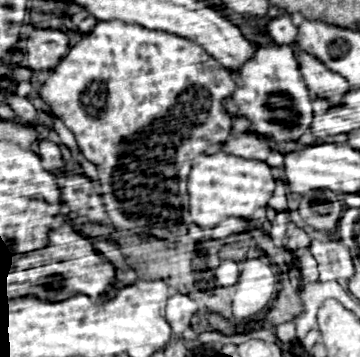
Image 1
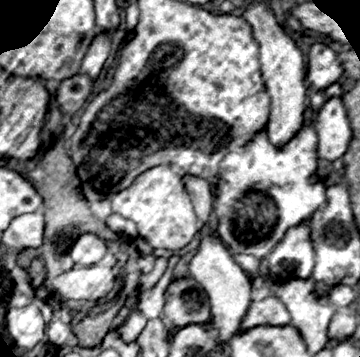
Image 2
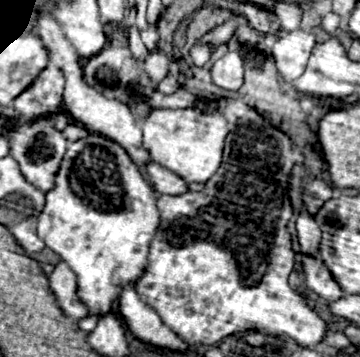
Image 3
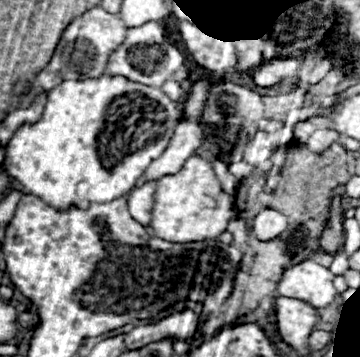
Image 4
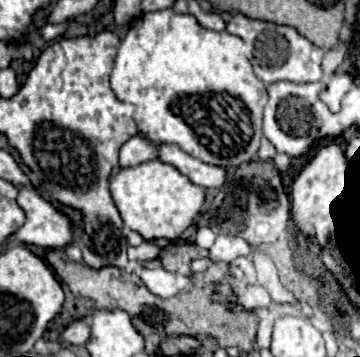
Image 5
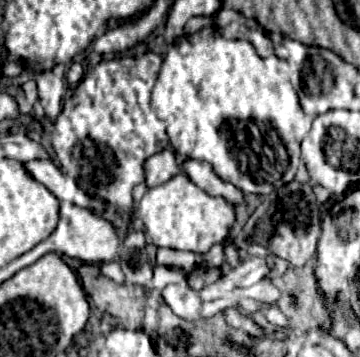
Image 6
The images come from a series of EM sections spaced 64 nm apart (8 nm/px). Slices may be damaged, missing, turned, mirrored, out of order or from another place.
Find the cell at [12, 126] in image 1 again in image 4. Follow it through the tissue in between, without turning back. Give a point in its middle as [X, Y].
[104, 355]

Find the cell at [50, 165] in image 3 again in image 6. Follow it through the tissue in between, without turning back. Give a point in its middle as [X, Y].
[345, 148]

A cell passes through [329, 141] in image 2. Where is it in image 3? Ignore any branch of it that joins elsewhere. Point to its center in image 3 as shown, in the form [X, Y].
[62, 281]

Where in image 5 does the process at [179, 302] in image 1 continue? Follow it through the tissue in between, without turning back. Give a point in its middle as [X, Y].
[114, 340]

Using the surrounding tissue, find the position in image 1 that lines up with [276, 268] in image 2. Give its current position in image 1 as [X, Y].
[336, 118]

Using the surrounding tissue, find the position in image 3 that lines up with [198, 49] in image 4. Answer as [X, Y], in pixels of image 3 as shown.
[42, 90]

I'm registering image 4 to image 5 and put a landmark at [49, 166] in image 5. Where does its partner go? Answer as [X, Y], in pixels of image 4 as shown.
[127, 300]

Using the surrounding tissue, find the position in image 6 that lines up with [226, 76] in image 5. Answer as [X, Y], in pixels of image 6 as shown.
[267, 99]

